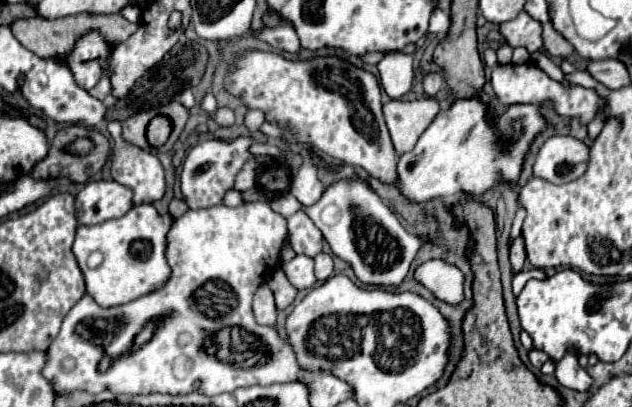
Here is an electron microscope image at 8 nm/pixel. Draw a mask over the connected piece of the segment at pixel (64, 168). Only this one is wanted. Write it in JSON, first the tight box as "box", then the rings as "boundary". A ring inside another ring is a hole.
{"box":[31,126,109,184],"boundary":[[[67,126],[67,128],[63,128],[63,130],[59,130],[57,134],[55,134],[55,138],[51,140],[51,148],[49,148],[49,154],[39,162],[39,164],[35,164],[35,168],[31,170],[31,178],[35,178],[35,180],[55,180],[55,178],[67,178],[69,182],[73,182],[73,184],[83,184],[83,182],[87,182],[95,172],[99,172],[101,168],[103,168],[103,164],[107,162],[107,158],[109,158],[109,140],[101,134],[101,132],[97,132],[97,130],[87,130],[87,128],[83,128],[83,126]],[[79,136],[85,136],[85,138],[89,138],[89,140],[93,140],[93,150],[87,154],[87,156],[73,156],[73,154],[67,154],[67,152],[63,152],[63,146],[65,144],[69,144],[69,142],[73,142],[75,138],[79,138]]]}

